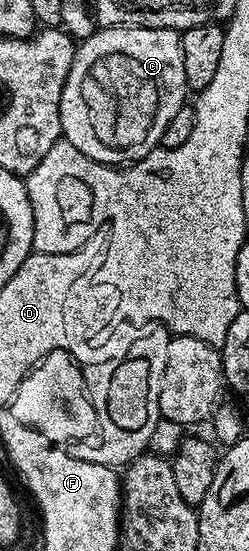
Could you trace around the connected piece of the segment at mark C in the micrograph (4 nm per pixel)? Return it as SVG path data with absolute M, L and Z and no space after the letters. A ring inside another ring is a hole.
M108 26L95 29L92 36L81 39L74 51L74 63L68 72L60 100L62 138L80 148L84 156L106 166L125 167L159 149L164 128L187 101L184 76L184 52L177 30L157 30L139 26Z

